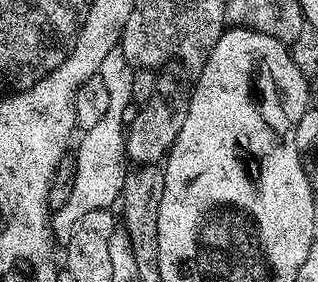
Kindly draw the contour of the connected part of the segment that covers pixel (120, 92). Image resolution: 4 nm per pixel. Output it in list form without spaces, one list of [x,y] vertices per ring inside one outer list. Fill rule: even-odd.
[[[118,48],[111,50],[100,65],[102,80],[106,80],[106,92],[110,92],[110,104],[102,120],[94,124],[94,128],[83,131],[79,135],[80,147],[76,150],[74,161],[74,192],[70,192],[70,200],[62,204],[54,213],[64,224],[78,224],[86,212],[107,210],[121,201],[124,193],[124,181],[130,172],[128,144],[126,141],[126,123],[122,120],[122,112],[130,108],[132,102],[132,85],[134,84],[134,67],[126,60],[126,56]]]

